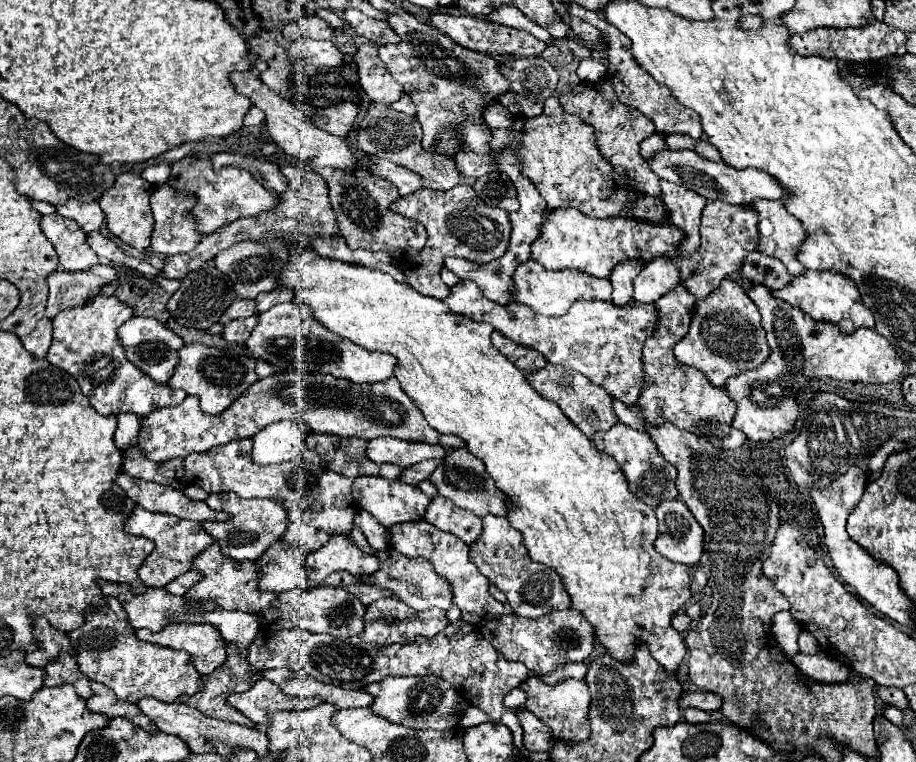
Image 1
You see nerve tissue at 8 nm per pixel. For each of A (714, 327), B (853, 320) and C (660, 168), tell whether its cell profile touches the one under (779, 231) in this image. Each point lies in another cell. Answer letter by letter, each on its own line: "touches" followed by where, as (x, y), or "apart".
A: apart
B: touches (799, 274)
C: touches (763, 198)

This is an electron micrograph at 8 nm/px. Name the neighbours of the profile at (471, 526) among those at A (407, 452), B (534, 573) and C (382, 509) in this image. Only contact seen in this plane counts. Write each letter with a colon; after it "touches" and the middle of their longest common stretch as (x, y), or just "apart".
A: apart
B: touches (481, 532)
C: touches (426, 508)

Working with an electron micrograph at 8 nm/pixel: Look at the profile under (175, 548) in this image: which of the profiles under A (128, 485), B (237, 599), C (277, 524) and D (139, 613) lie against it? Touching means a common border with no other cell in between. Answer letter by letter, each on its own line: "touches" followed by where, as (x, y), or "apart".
A: touches (167, 513)
B: touches (198, 554)
C: touches (206, 531)
D: touches (155, 587)

